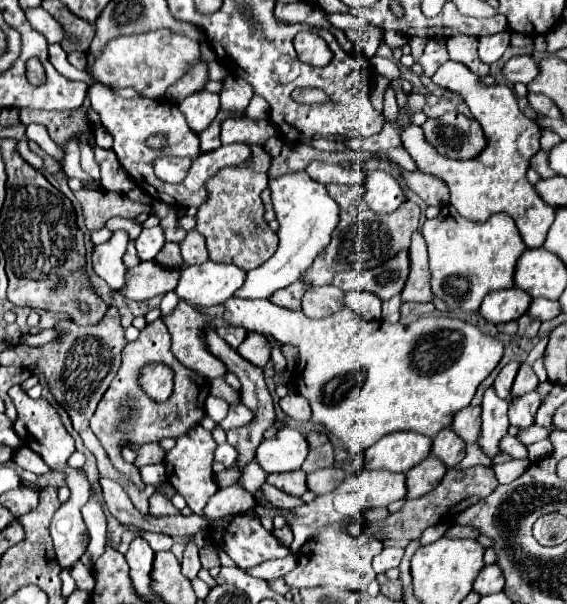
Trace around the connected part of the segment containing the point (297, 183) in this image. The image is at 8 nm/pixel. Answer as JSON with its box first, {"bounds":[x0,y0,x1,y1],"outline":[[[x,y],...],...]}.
{"bounds":[235,172,339,298],"outline":[[[291,172],[277,180],[269,182],[271,186],[271,198],[279,222],[279,248],[265,264],[259,268],[247,272],[247,280],[243,288],[235,294],[237,298],[269,298],[273,292],[287,288],[295,280],[301,278],[305,268],[315,260],[319,252],[323,252],[325,244],[331,240],[331,232],[337,226],[339,220],[339,206],[335,200],[327,194],[325,186],[319,182],[313,182],[307,172]]]}

